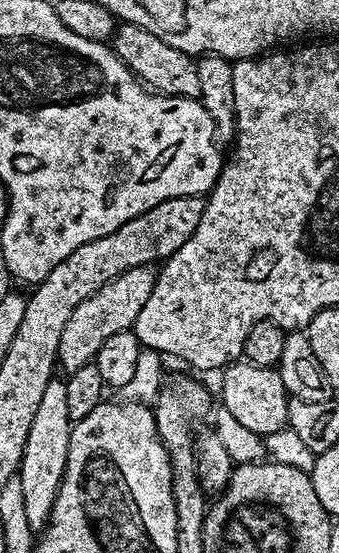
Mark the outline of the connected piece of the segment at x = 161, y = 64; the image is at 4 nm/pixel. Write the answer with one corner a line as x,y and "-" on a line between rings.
120,22
115,28
113,50
115,56
133,72
135,78
152,92
186,99
199,99
196,60
190,55
181,53
181,49
173,49
173,45
165,45
165,41
149,33
149,29

